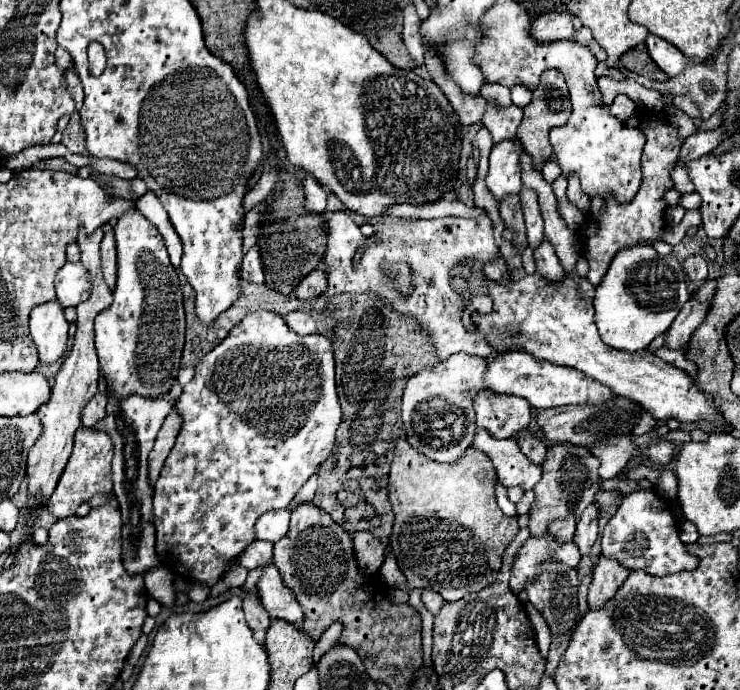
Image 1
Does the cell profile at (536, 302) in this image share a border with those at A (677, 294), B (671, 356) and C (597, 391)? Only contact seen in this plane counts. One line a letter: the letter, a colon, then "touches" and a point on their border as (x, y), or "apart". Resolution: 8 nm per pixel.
A: touches (605, 342)
B: touches (672, 364)
C: touches (560, 365)

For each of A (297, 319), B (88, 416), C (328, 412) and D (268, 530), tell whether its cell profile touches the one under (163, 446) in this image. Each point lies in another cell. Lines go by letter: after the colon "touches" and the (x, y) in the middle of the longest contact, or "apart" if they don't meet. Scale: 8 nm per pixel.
A: apart
B: apart
C: touches (171, 447)
D: apart

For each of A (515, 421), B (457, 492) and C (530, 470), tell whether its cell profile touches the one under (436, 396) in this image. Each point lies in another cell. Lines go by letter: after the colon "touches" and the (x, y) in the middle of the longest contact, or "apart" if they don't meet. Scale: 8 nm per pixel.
A: touches (472, 404)
B: touches (432, 458)
C: touches (473, 436)

